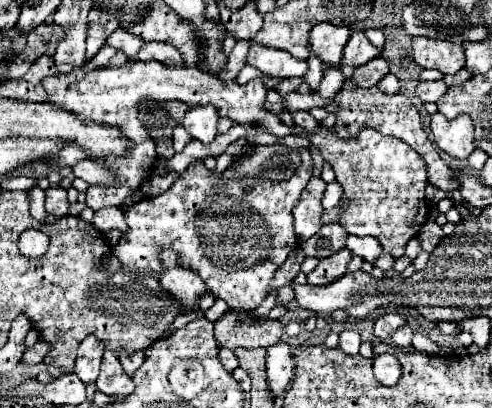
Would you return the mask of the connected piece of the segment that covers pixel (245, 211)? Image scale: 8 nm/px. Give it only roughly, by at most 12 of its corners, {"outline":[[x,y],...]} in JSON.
{"outline":[[194,161],[128,207],[122,267],[178,255],[216,299],[254,311],[298,249],[286,181]]}

